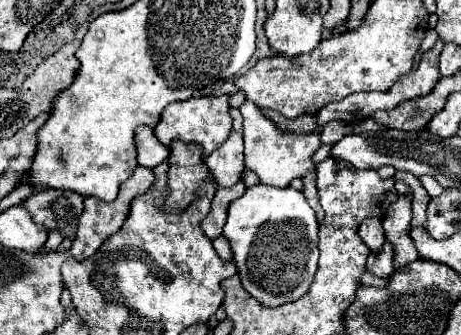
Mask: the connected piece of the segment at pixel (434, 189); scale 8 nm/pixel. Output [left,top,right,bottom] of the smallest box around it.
[419,175,443,197]

